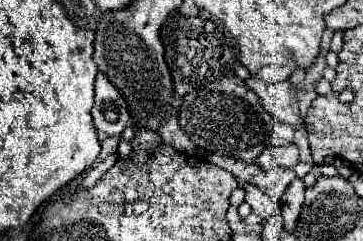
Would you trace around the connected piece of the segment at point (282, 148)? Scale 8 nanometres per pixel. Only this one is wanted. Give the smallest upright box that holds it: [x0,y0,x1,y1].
[257,138,299,168]

